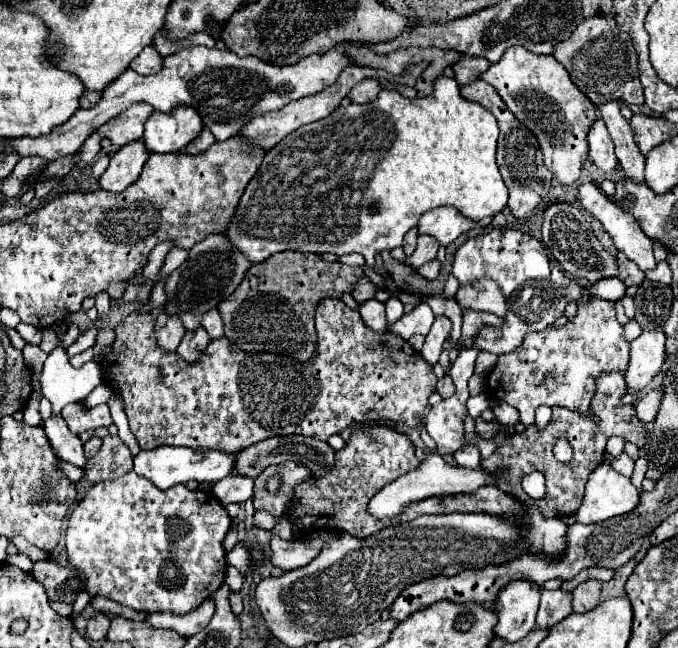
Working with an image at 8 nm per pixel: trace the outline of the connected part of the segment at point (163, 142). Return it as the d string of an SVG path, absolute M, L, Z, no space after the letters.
M177 107L171 113L155 111L145 123L143 143L149 153L177 153L185 149L203 129L193 107Z

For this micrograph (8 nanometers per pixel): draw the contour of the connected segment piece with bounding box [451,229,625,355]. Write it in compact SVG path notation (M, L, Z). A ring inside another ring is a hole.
M493 229L483 237L479 235L467 239L453 257L451 273L457 277L459 285L469 285L475 283L477 279L493 279L501 287L507 301L505 319L501 319L499 327L487 323L481 325L473 341L473 347L477 351L489 351L495 355L517 349L529 331L543 331L547 325L555 323L557 317L563 315L569 303L579 303L583 295L585 297L595 295L607 301L617 301L621 299L621 293L625 295L625 283L621 285L617 277L599 279L593 285L581 287L577 279L565 275L559 263L547 255L541 241L515 229Z

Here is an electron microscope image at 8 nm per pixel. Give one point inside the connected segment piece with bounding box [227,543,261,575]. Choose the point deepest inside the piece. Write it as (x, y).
(240, 557)

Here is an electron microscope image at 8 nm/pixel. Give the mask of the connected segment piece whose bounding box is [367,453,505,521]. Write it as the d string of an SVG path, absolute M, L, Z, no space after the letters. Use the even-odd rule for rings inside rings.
M427 453L425 459L409 473L401 475L399 479L395 479L393 483L385 485L369 503L367 503L367 511L369 515L373 515L377 521L381 519L397 519L401 515L401 511L405 511L405 507L409 503L421 501L421 499L429 499L435 495L455 495L455 493L473 493L479 487L485 485L493 485L499 477L503 477L505 471L499 471L497 475L483 471L481 467L477 469L469 469L469 467L459 467L459 465L449 465L439 453Z

